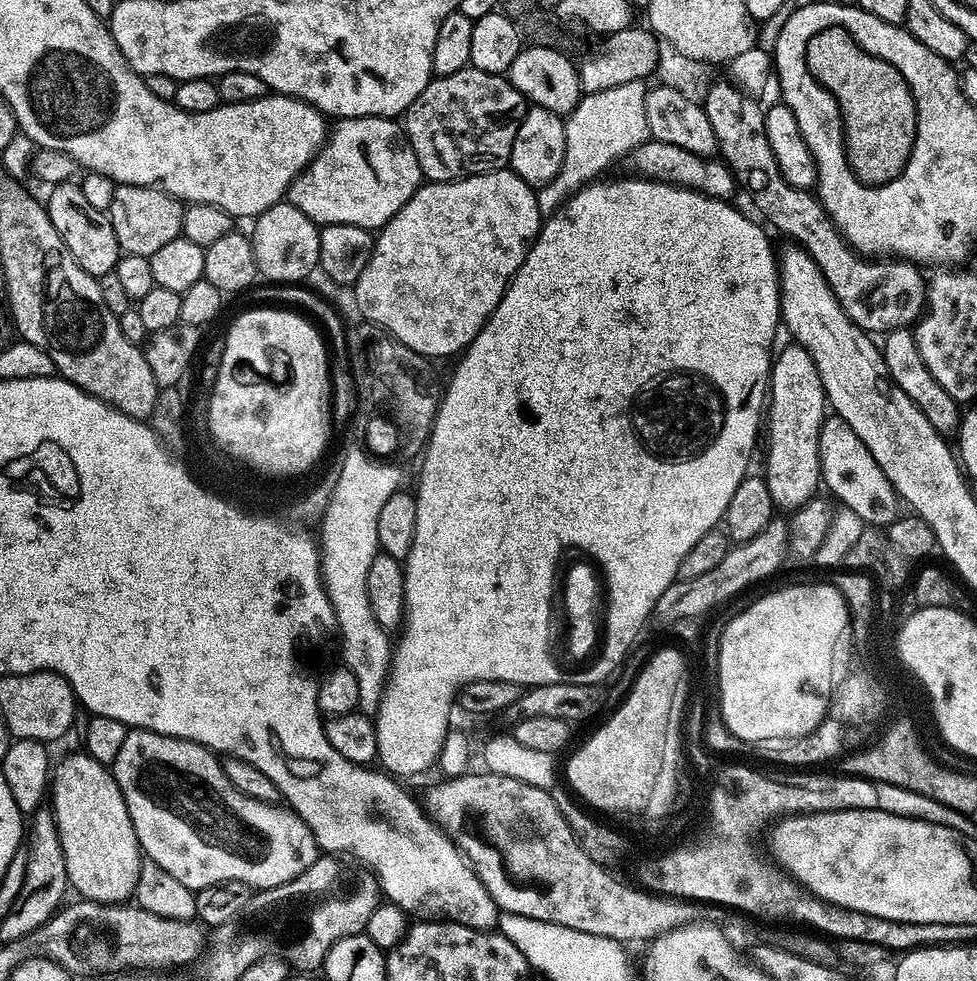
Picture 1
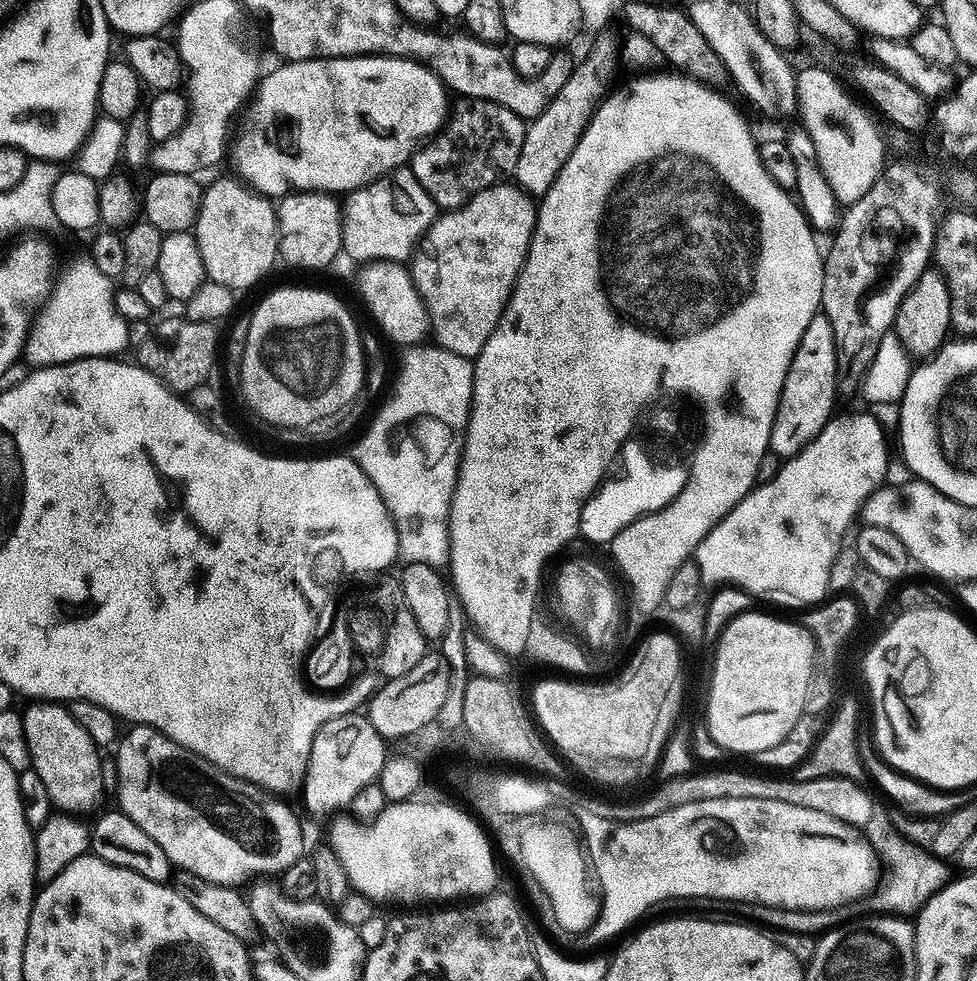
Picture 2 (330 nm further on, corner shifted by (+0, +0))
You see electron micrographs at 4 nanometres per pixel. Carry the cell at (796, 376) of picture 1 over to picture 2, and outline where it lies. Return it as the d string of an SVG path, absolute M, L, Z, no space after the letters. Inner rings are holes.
M817 314L810 318L810 326L806 326L802 342L798 342L798 350L794 350L794 358L782 382L782 394L768 439L769 449L781 458L799 454L832 419L832 407L836 404L836 384L838 385L838 373L834 330L831 329L828 318Z

